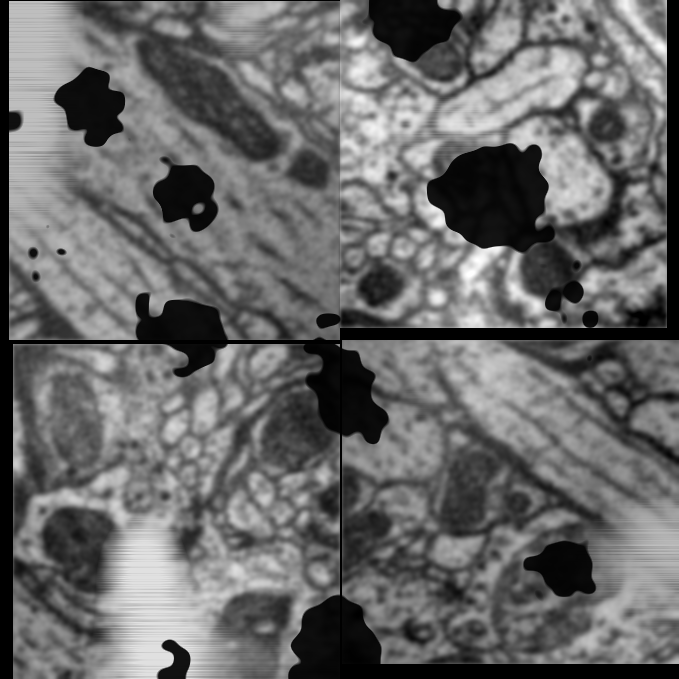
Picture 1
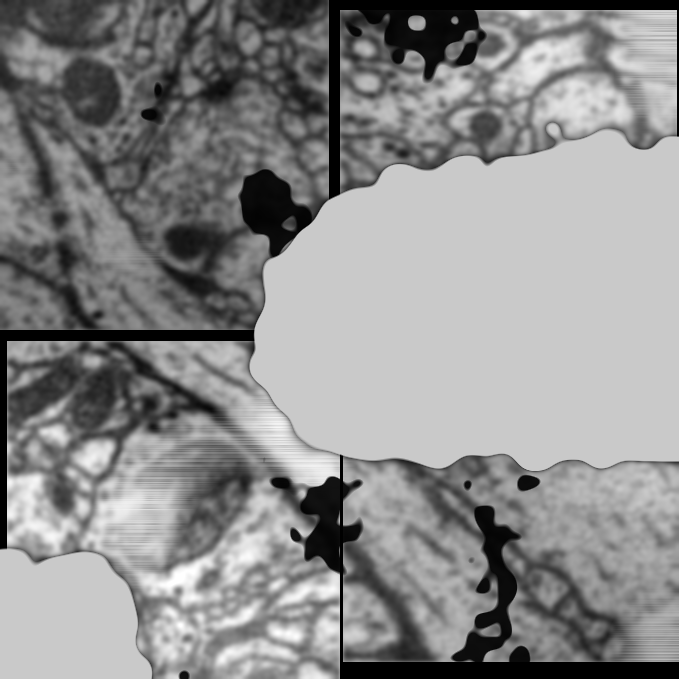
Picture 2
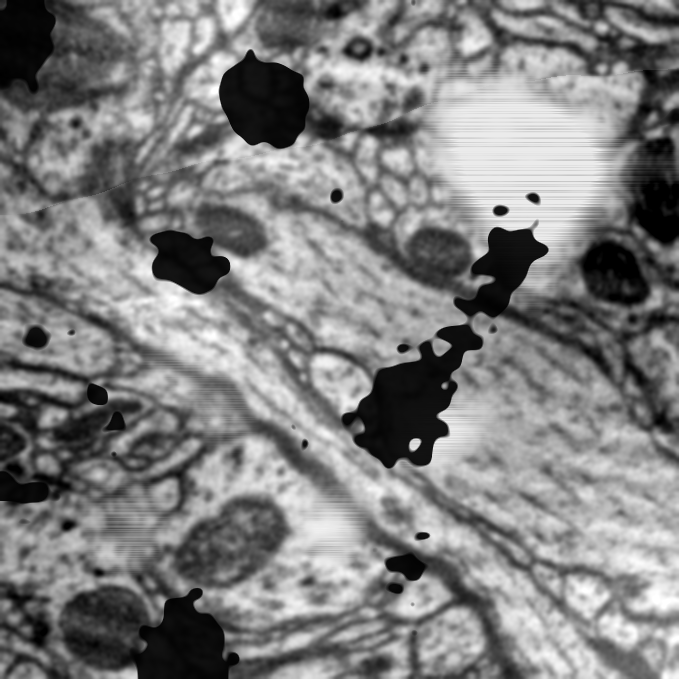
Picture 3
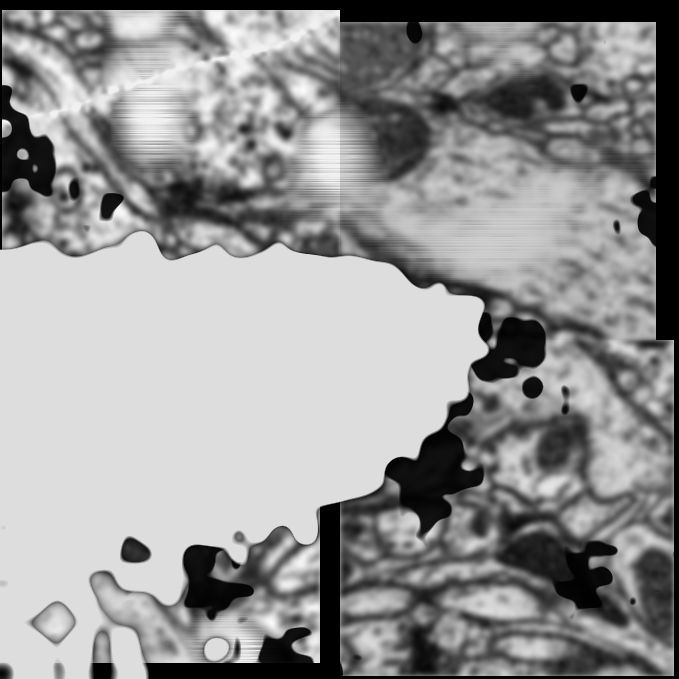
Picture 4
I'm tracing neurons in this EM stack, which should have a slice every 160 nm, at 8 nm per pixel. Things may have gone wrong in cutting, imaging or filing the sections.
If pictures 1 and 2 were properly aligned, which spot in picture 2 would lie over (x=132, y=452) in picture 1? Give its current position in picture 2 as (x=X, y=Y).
(x=140, y=0)

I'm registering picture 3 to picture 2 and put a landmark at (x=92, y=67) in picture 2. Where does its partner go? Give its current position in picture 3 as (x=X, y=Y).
(x=62, y=117)

